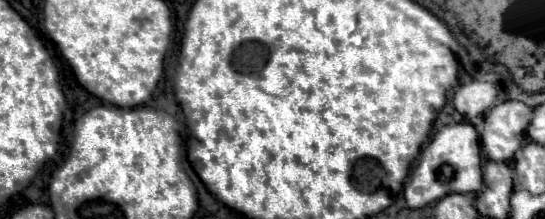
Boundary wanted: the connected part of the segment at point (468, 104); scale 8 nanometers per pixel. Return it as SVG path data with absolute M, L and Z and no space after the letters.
M470 82L456 90L454 94L454 108L464 118L474 118L488 108L492 108L496 102L496 88L490 82Z

